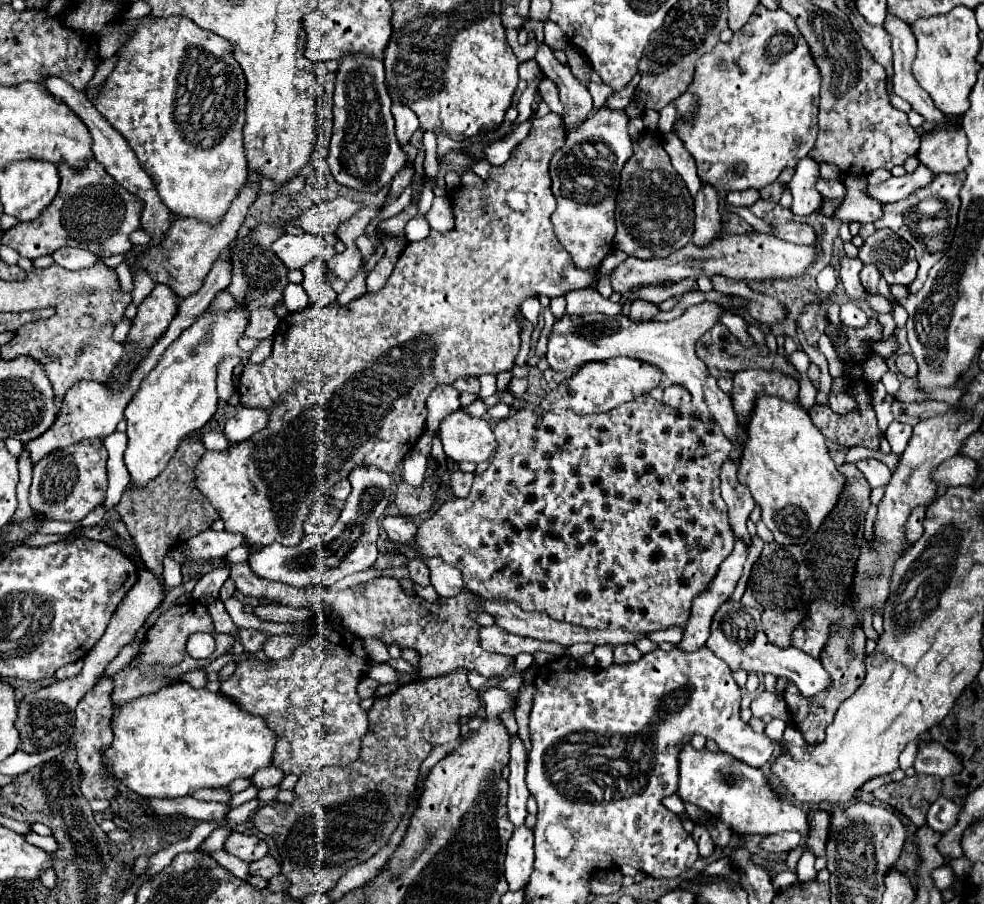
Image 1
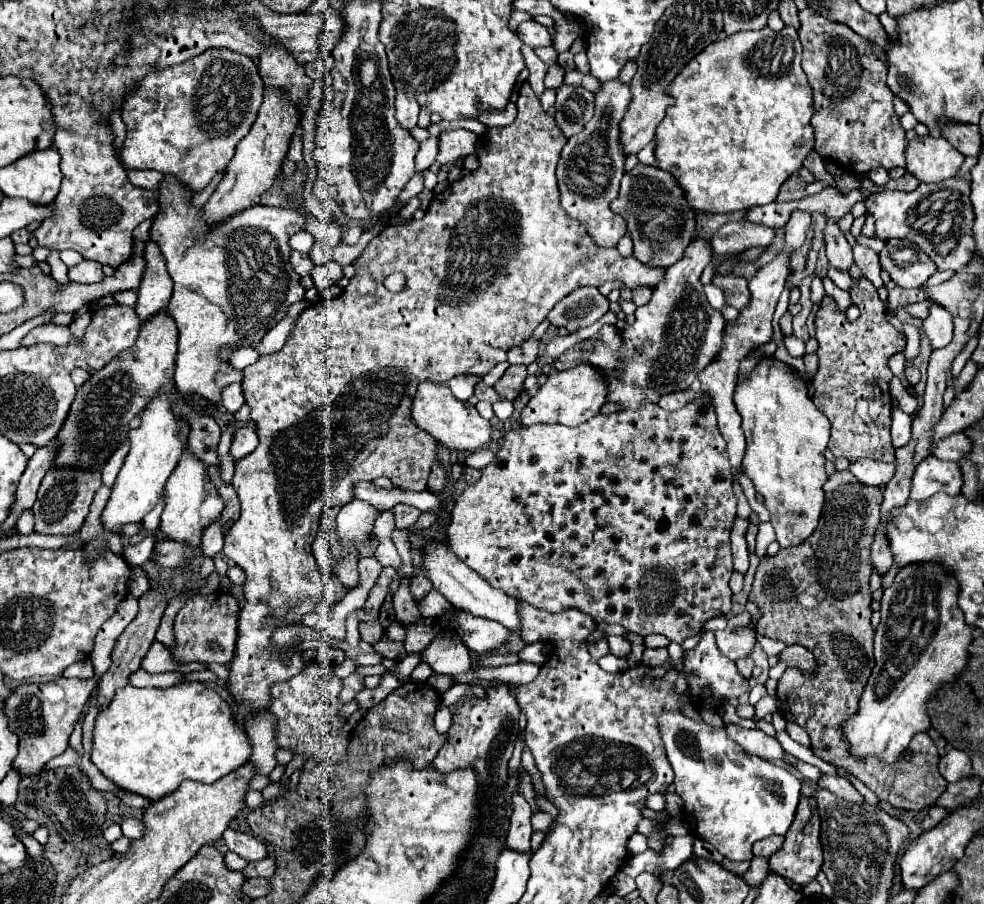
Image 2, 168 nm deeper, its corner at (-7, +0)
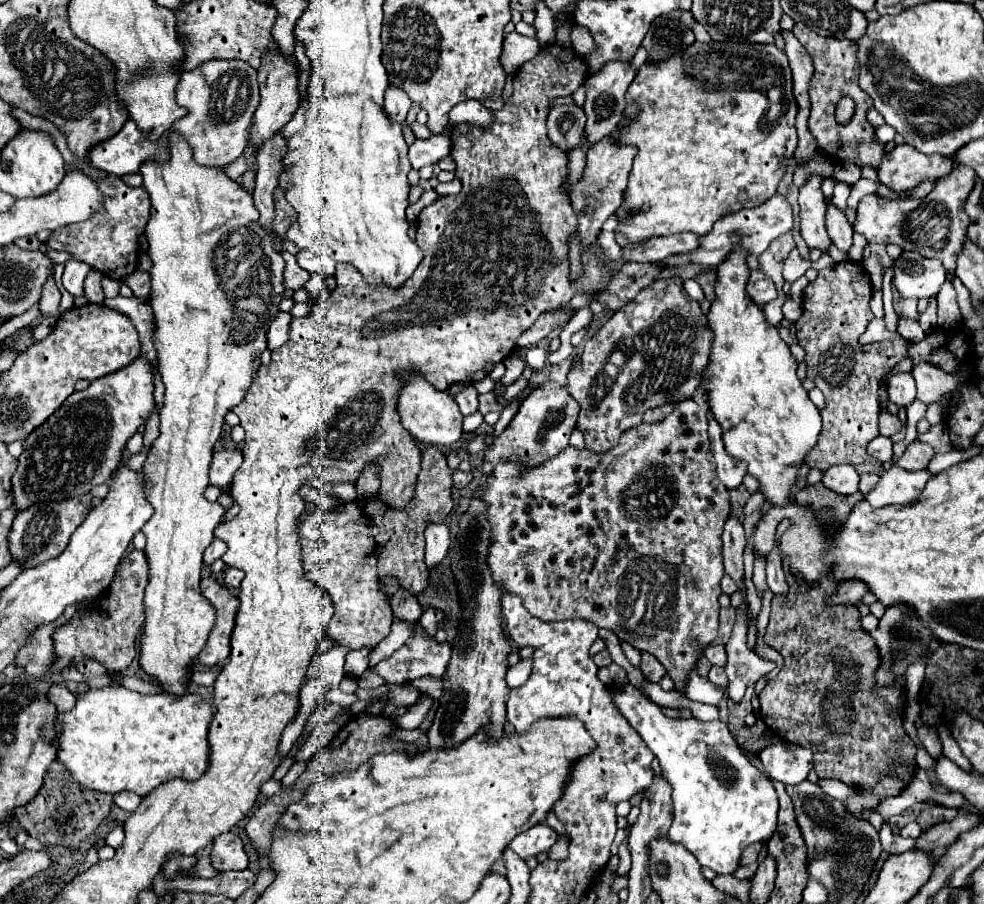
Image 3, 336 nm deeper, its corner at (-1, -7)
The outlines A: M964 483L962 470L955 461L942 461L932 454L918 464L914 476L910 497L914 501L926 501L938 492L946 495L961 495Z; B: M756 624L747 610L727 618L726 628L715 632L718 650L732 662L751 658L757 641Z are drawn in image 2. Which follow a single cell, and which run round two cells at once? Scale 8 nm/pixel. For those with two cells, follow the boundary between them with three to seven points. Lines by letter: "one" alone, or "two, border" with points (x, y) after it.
A: one
B: one

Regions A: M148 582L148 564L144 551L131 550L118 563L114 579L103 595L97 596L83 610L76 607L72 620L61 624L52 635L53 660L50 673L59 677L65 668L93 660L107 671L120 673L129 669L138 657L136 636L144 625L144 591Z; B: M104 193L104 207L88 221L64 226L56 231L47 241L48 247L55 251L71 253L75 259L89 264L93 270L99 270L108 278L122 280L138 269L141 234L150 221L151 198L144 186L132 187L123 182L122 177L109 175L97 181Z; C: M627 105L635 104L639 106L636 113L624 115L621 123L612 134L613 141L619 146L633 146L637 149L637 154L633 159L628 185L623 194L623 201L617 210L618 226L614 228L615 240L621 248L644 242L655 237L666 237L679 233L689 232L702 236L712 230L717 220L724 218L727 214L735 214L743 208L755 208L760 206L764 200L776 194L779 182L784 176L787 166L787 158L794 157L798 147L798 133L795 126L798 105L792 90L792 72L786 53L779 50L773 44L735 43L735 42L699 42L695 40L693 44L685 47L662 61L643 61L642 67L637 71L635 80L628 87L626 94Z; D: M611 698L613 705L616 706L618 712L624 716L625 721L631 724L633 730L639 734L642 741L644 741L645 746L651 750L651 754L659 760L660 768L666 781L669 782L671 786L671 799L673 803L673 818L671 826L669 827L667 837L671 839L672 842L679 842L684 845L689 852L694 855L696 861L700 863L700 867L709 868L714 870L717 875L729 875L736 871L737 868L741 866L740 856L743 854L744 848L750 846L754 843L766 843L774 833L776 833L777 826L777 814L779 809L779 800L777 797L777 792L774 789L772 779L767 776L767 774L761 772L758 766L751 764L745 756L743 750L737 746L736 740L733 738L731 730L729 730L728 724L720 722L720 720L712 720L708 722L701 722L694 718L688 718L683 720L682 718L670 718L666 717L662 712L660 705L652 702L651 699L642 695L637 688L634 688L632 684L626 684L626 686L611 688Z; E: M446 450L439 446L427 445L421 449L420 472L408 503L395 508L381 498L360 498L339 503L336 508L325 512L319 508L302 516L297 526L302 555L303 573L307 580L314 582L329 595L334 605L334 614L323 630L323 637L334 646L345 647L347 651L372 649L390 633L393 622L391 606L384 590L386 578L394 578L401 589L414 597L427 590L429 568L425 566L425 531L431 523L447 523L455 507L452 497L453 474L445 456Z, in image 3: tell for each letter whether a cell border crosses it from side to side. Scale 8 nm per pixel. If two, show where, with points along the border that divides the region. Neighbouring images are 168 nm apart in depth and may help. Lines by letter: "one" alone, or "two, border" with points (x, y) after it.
A: one
B: one
C: one
D: one
E: one

